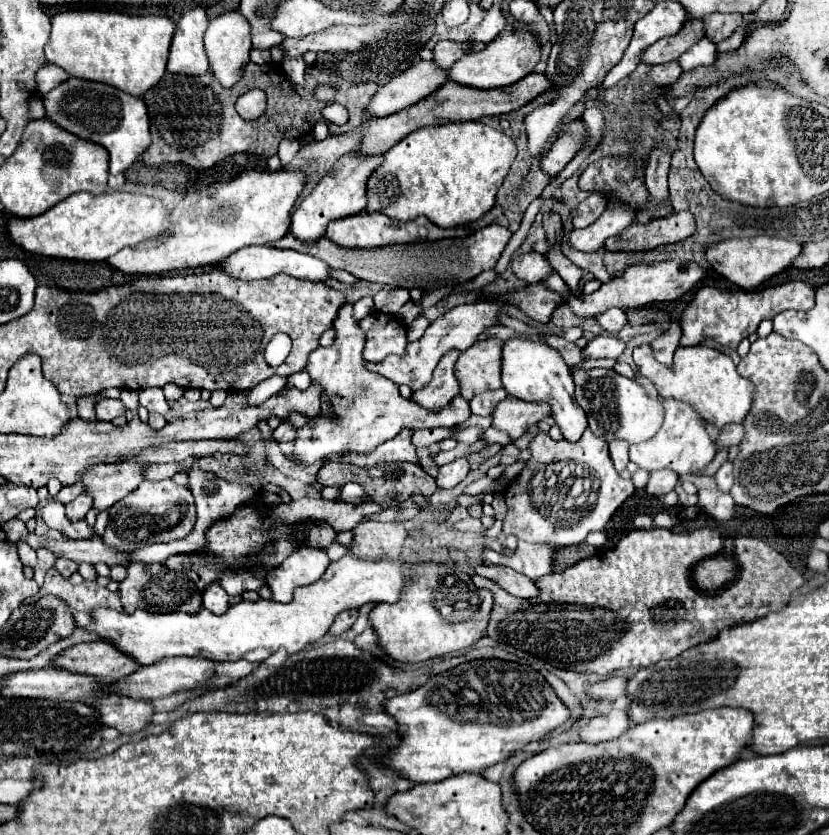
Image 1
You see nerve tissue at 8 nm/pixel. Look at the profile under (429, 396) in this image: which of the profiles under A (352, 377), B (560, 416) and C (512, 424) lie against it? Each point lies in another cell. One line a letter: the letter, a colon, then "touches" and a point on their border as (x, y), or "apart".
A: touches (428, 409)
B: apart
C: apart

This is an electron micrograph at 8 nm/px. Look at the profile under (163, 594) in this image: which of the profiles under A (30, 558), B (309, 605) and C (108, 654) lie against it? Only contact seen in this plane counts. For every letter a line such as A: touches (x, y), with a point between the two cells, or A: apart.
A: apart
B: touches (163, 612)
C: apart

